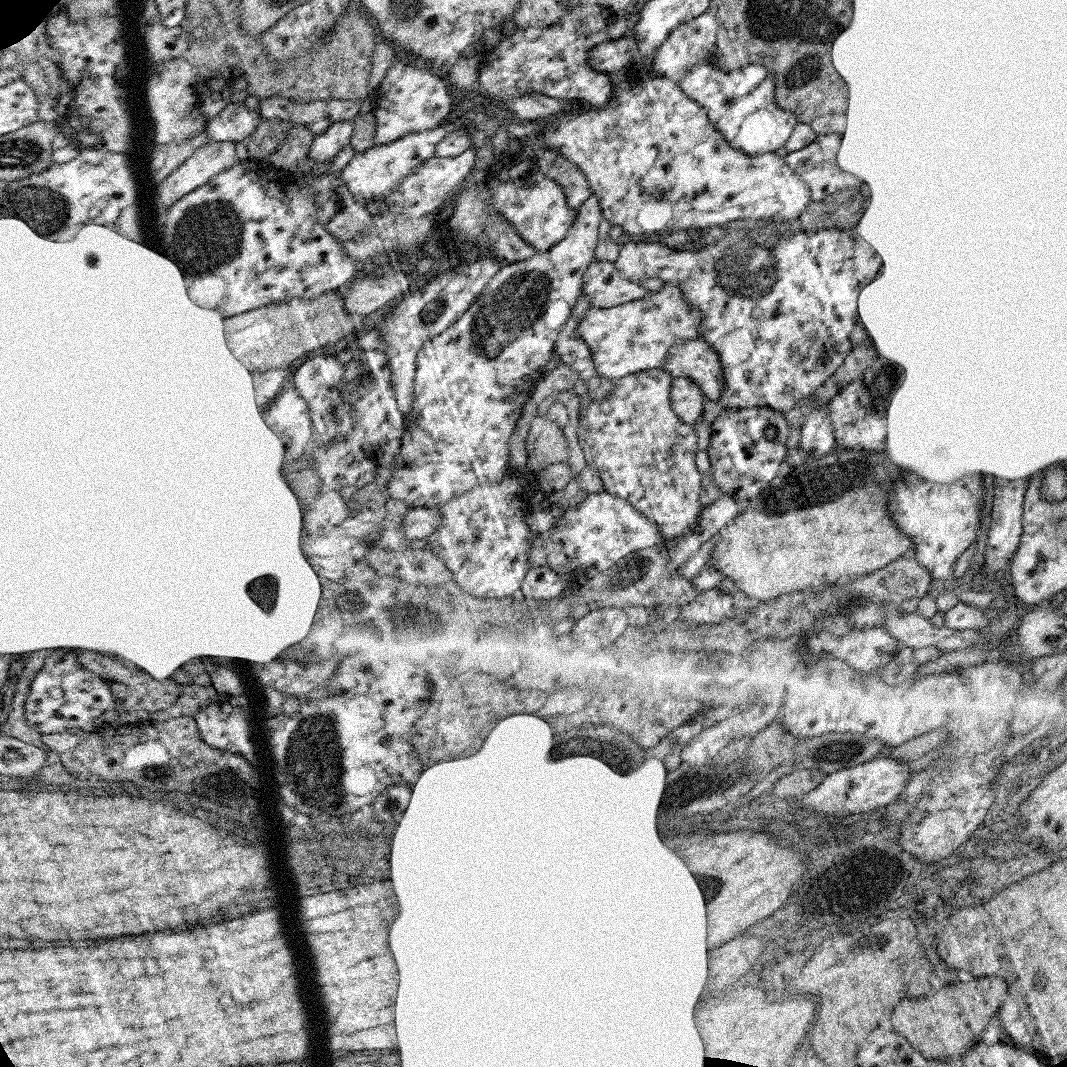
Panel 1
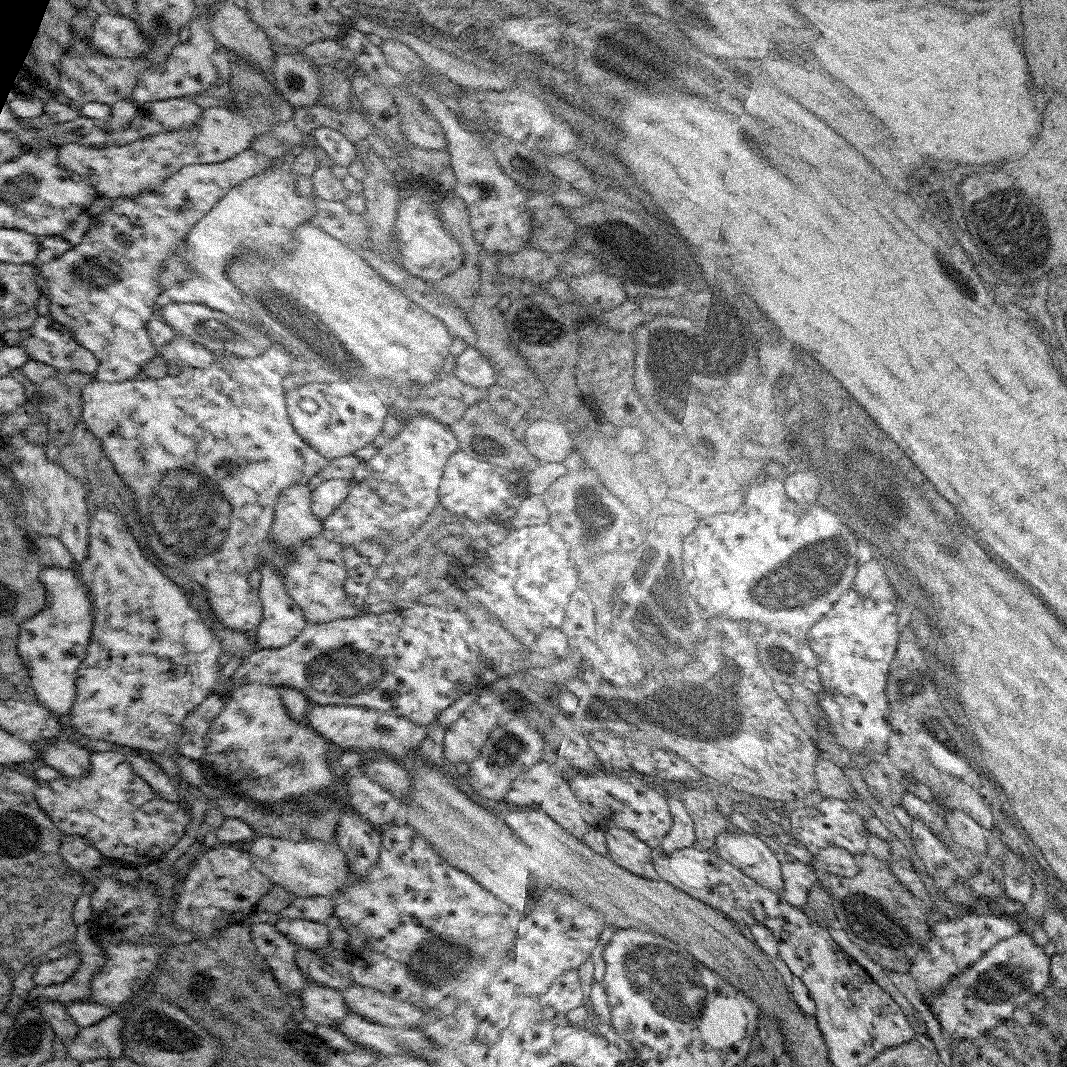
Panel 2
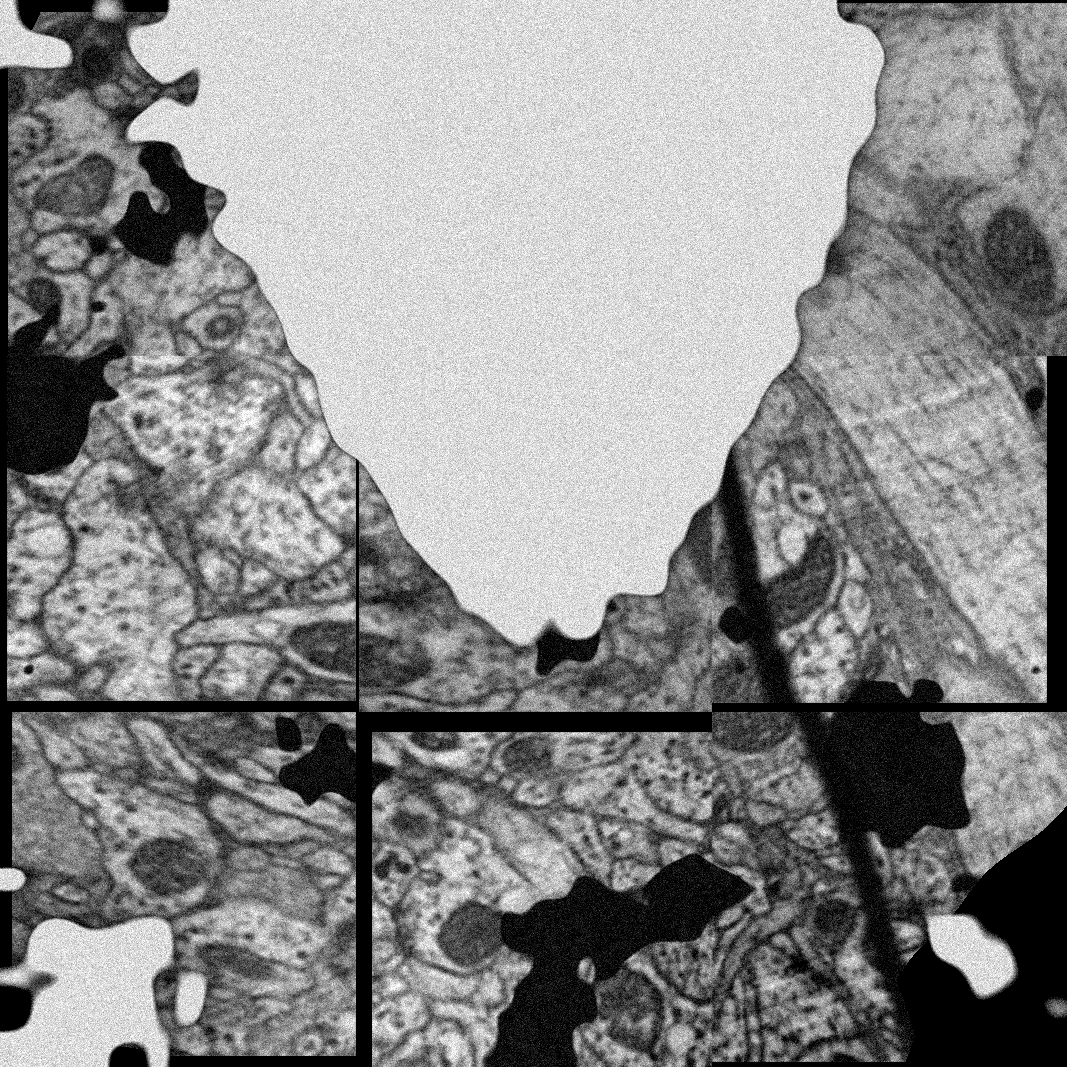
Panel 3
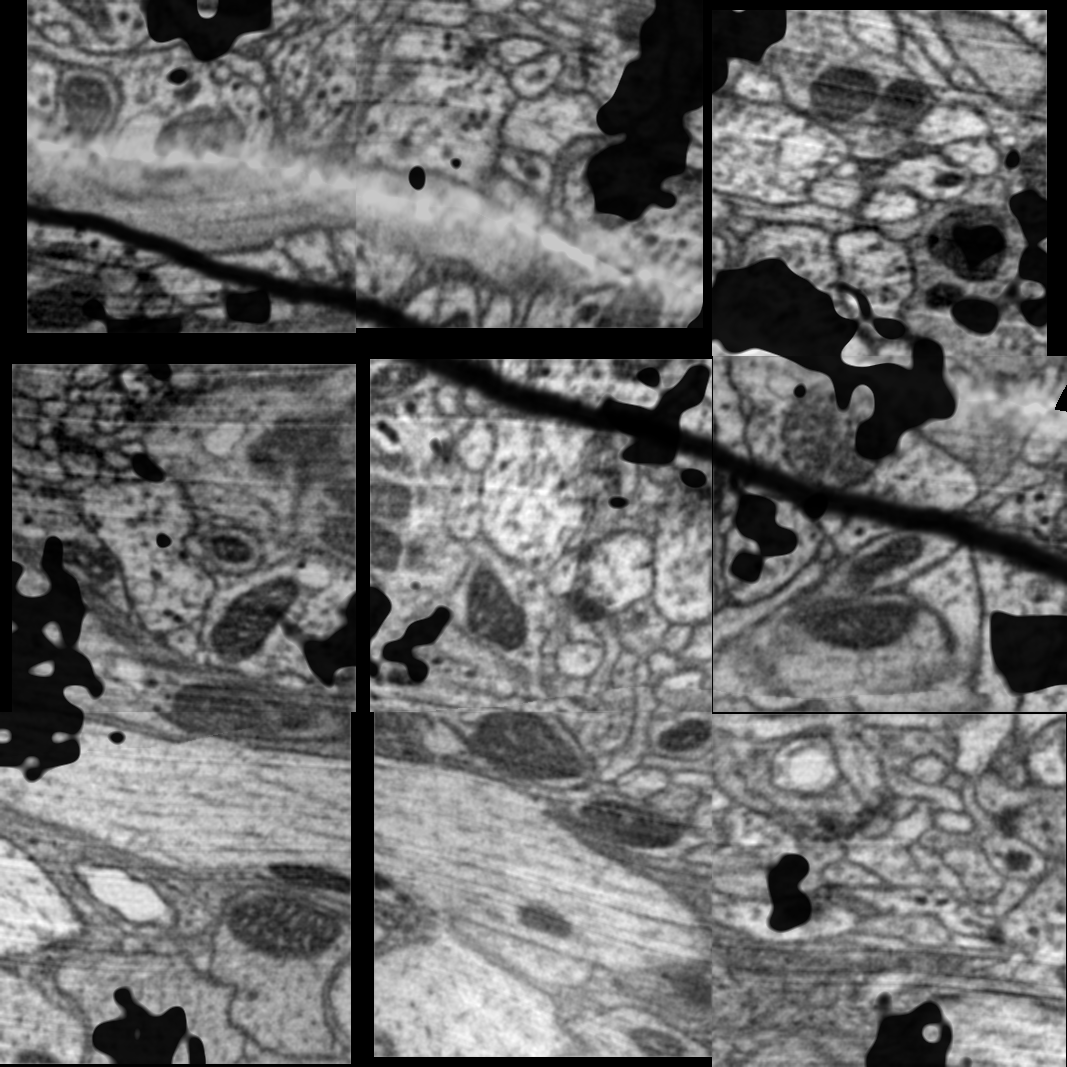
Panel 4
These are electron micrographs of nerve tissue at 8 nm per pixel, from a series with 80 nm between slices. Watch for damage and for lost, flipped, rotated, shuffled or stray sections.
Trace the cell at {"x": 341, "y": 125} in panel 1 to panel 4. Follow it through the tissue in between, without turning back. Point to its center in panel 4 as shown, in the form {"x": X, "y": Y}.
{"x": 515, "y": 51}

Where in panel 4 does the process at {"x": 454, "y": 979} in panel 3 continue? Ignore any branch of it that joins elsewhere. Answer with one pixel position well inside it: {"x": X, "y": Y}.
{"x": 437, "y": 12}

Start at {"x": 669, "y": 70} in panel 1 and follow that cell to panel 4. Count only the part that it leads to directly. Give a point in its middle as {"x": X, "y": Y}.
{"x": 888, "y": 205}

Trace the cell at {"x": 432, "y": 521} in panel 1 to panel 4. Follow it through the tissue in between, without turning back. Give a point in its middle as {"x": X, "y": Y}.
{"x": 478, "y": 445}

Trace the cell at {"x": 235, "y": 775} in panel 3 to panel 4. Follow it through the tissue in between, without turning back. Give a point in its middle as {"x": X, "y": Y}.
{"x": 547, "y": 127}

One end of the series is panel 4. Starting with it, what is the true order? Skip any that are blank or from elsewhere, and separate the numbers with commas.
4, 2, 1, 3

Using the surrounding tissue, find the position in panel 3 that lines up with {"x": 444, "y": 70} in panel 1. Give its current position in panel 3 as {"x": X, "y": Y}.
{"x": 189, "y": 808}

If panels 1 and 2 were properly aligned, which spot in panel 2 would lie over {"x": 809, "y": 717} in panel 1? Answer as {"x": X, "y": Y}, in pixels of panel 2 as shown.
{"x": 524, "y": 220}

